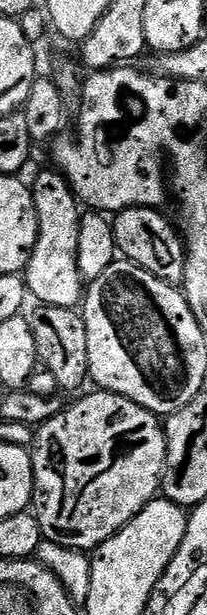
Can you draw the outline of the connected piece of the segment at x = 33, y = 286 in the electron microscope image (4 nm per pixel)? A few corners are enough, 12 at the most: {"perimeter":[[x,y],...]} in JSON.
{"perimeter":[[58,171],[31,185],[37,243],[25,270],[41,305],[76,308],[81,202]]}

